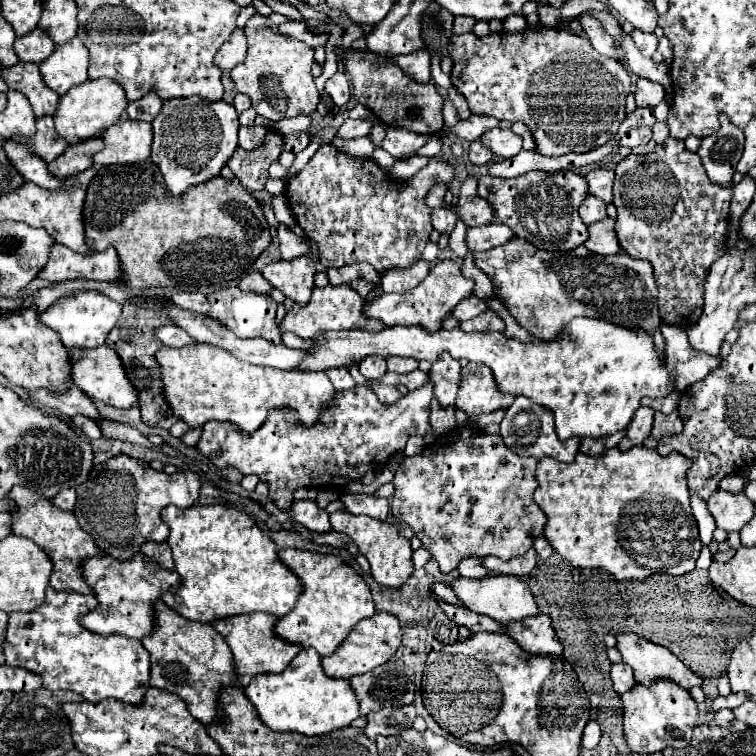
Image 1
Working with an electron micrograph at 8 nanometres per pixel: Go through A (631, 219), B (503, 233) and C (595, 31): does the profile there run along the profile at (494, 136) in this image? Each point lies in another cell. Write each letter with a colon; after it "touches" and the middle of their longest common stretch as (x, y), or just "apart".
A: apart
B: apart
C: apart

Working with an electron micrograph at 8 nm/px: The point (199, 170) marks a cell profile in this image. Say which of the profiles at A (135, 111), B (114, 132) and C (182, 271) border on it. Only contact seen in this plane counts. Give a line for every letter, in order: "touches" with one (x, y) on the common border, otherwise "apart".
A: touches (158, 112)
B: touches (152, 141)
C: touches (166, 184)

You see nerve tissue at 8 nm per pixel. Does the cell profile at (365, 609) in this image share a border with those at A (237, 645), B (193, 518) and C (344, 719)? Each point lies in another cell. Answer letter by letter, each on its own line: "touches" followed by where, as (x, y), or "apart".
A: touches (284, 638)
B: touches (297, 576)
C: touches (314, 649)

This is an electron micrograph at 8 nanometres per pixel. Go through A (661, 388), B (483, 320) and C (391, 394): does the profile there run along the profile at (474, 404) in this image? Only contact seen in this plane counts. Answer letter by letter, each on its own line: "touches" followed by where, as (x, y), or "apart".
A: touches (493, 376)
B: apart
C: apart

